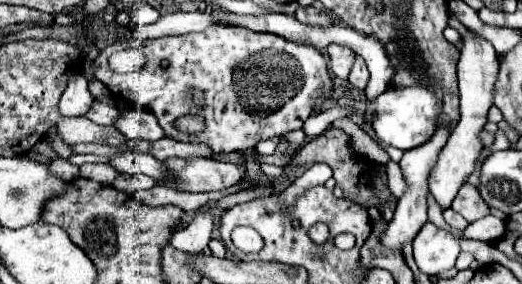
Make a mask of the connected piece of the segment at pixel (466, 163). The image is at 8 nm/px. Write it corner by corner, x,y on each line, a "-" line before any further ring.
471,31
465,35
465,45
461,49
461,59
457,65
459,95
461,95
461,119
459,119
457,127
451,131
447,145
439,151
439,161
433,165
429,179
427,179
429,191
435,197
435,201
441,205
441,209
451,207
451,201
455,199
457,191
467,181
467,177
475,171
475,163
483,151
479,133
483,131
483,127
487,123
487,111
493,105
493,87
495,87
497,71
499,71
495,53
487,53
487,51
495,51
491,43
487,43
485,39
477,37

